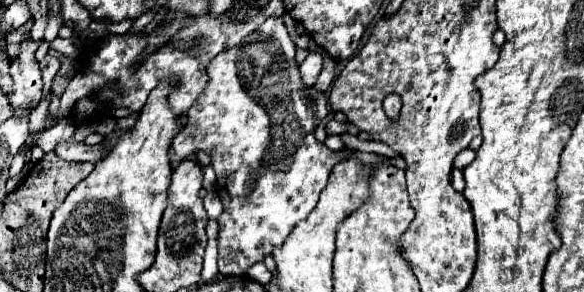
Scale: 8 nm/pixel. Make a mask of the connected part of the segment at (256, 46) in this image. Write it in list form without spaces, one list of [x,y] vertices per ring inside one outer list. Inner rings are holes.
[[[280,16],[266,18],[240,44],[220,52],[214,60],[210,60],[206,72],[208,84],[190,108],[186,126],[174,138],[172,148],[182,160],[194,158],[196,152],[206,152],[210,156],[216,172],[216,194],[224,206],[218,216],[218,272],[222,276],[242,276],[252,264],[262,262],[276,246],[282,246],[290,228],[308,216],[336,162],[353,156],[364,164],[375,164],[381,157],[349,149],[332,152],[316,140],[314,102],[300,78],[296,42]]]

